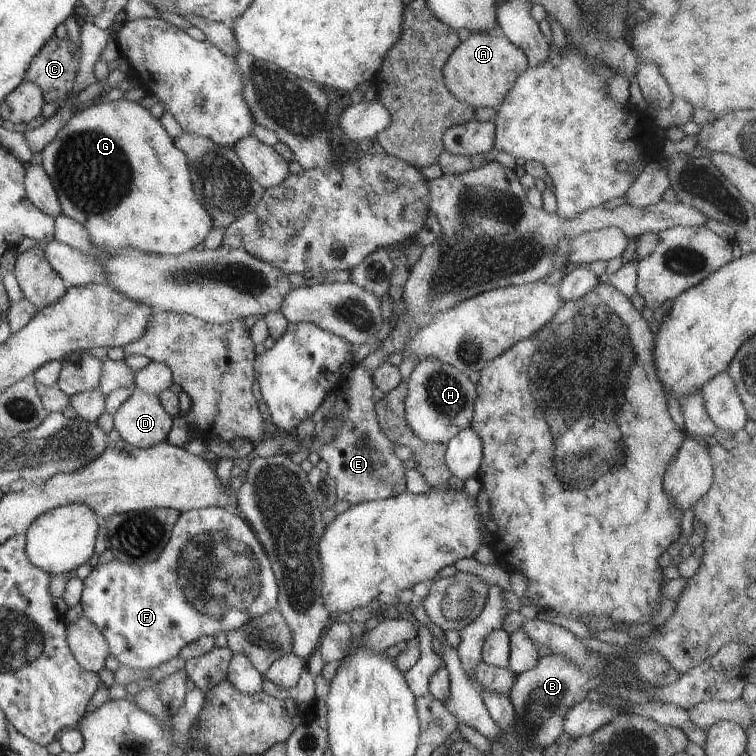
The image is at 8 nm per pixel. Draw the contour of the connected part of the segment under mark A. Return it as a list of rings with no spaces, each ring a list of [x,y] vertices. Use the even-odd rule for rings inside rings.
[[[490,30],[488,33],[475,31],[474,33],[470,32],[468,40],[461,42],[452,52],[452,55],[443,67],[443,74],[447,88],[451,94],[454,94],[455,98],[465,101],[474,108],[490,107],[497,109],[504,103],[505,95],[514,87],[518,76],[528,68],[529,63],[526,54],[510,42],[502,32],[499,30]]]

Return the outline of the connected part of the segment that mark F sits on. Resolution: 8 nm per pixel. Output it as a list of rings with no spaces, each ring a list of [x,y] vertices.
[[[207,507],[182,513],[174,526],[167,546],[155,562],[137,566],[125,564],[114,559],[112,562],[108,562],[108,564],[100,564],[92,567],[90,574],[82,578],[82,580],[83,594],[81,595],[81,602],[79,604],[84,609],[84,615],[98,626],[98,629],[108,642],[110,654],[117,658],[120,665],[129,667],[130,669],[148,671],[157,668],[159,665],[171,660],[174,656],[179,655],[180,650],[194,640],[206,636],[215,636],[219,632],[228,634],[278,607],[279,587],[272,571],[270,560],[249,523],[240,514],[235,513],[228,507]]]

